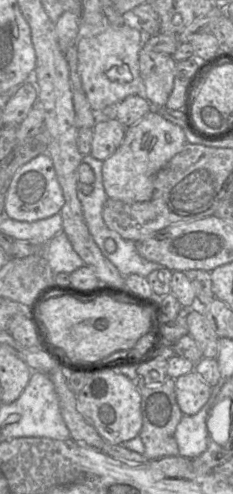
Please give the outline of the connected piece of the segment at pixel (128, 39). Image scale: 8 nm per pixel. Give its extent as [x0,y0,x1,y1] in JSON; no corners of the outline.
[78,24,145,112]

